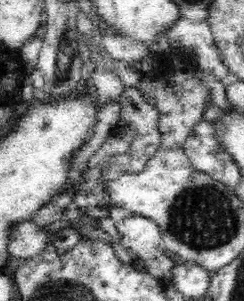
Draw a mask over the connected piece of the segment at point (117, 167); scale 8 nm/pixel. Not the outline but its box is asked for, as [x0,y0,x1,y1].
[102,88,162,180]

